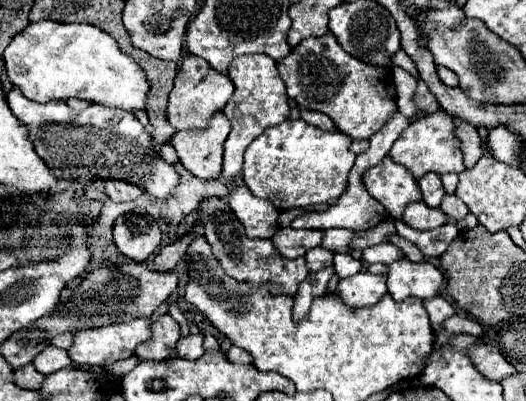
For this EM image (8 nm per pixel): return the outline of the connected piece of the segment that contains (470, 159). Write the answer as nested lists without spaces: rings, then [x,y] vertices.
[[[453,118],[455,122],[455,136],[461,142],[461,152],[465,158],[465,168],[477,164],[477,160],[483,156],[481,138],[477,134],[477,128],[473,128],[469,122],[463,122],[459,118]]]

